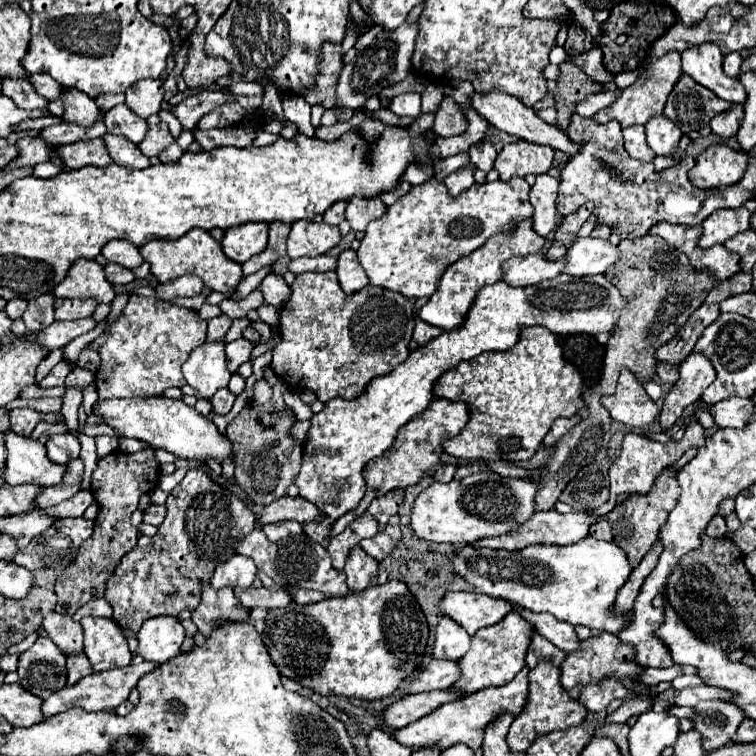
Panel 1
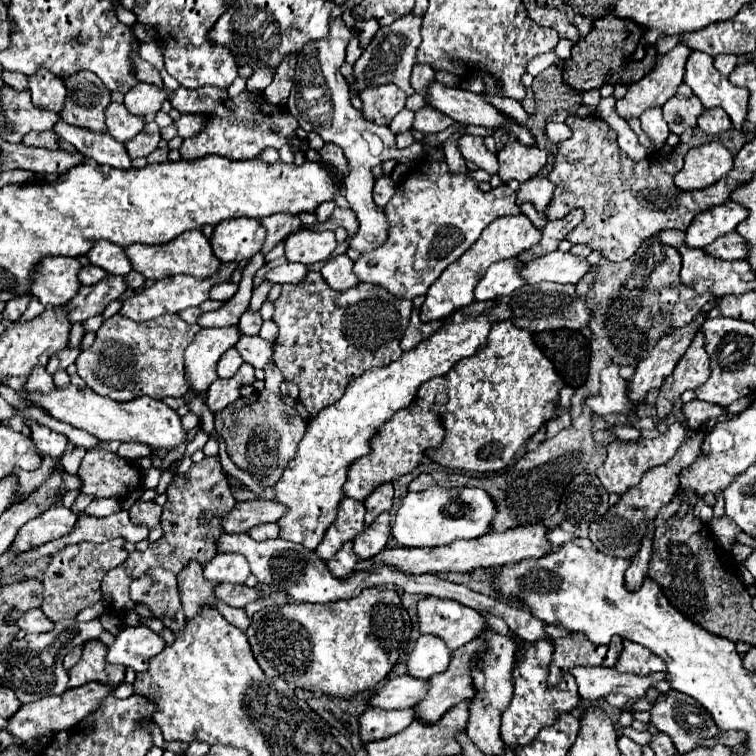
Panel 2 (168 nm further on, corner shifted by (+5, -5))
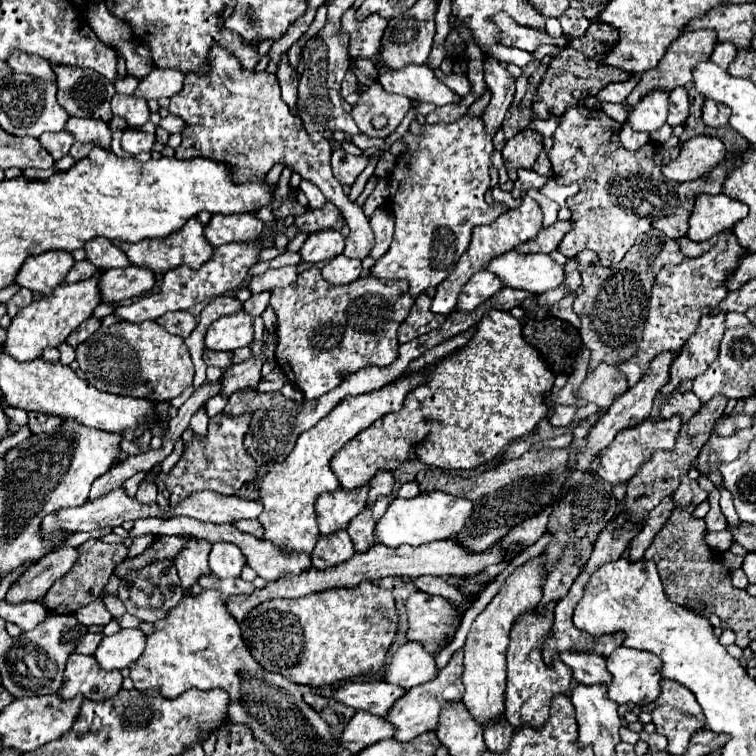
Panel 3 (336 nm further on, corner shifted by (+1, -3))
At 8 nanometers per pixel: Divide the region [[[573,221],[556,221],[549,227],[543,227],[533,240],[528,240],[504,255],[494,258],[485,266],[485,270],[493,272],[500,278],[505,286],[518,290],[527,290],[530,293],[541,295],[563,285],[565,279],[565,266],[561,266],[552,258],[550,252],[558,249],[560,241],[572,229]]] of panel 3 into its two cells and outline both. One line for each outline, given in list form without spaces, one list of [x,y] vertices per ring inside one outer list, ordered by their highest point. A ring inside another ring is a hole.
[[[556,221],[549,227],[543,227],[533,240],[528,240],[516,247],[520,254],[531,252],[551,252],[558,249],[560,241],[563,240],[566,233],[572,229],[573,221]]]
[[[510,250],[494,258],[485,270],[496,274],[505,286],[538,295],[563,285],[565,279],[565,266],[558,264],[550,252],[520,254]]]

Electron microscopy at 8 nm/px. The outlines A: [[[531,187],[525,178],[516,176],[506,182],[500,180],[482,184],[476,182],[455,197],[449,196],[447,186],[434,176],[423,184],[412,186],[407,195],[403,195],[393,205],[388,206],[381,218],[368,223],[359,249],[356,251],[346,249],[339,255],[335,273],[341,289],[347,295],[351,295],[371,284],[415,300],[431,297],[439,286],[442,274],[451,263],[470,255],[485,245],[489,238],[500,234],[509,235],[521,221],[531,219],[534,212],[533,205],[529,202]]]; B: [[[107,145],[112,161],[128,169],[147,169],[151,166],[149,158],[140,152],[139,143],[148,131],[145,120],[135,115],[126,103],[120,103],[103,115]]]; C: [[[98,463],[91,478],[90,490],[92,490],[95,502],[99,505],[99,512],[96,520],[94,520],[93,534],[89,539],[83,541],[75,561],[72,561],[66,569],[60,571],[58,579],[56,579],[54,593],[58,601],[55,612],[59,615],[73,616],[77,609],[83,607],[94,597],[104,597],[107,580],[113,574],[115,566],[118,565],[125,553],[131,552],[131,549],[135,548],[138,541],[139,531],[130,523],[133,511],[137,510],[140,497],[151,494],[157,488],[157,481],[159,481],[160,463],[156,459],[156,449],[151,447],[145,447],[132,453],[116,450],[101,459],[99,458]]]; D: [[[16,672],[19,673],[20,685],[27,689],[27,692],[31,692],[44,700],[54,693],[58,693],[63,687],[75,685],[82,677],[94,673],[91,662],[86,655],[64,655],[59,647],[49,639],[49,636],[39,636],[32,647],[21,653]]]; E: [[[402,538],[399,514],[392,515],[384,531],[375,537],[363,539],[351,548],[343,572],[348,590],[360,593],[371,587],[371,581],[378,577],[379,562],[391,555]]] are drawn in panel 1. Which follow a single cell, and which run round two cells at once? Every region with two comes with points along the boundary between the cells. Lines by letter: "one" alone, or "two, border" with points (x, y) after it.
A: two, border (356, 251), (357, 260), (370, 283)
B: two, border (106, 134), (120, 135), (138, 146)
C: one
D: two, border (66, 656), (66, 671), (66, 685)
E: two, border (360, 545), (364, 552), (378, 562)

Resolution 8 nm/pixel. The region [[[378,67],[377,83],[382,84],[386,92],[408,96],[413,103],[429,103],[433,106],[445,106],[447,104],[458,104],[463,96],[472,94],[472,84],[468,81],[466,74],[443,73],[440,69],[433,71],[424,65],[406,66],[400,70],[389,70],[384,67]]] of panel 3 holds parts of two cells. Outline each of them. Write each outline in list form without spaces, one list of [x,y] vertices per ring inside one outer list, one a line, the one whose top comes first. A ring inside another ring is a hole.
[[[426,64],[406,66],[400,70],[389,70],[380,65],[377,67],[377,83],[382,84],[386,92],[408,96],[414,104],[429,103],[442,107],[458,104],[462,100]]]
[[[440,69],[435,71],[437,77],[444,81],[444,84],[448,86],[448,88],[454,90],[456,94],[460,97],[468,96],[468,94],[472,94],[472,84],[468,81],[466,74],[456,74],[456,73],[443,73]]]

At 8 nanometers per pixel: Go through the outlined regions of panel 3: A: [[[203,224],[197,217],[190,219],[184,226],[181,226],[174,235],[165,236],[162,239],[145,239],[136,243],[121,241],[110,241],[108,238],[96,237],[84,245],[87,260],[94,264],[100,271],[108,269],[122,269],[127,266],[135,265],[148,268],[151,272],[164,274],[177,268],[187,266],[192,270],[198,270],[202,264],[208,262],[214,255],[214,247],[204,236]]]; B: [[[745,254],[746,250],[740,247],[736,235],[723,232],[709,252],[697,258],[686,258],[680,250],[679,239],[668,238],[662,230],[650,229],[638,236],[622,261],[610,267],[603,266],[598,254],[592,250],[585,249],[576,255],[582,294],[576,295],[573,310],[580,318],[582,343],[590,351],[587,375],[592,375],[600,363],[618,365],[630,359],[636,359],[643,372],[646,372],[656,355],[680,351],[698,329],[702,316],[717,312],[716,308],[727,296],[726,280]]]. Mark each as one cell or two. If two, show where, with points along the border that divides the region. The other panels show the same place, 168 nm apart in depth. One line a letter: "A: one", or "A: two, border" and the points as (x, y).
A: two, border (113, 241), (123, 253), (131, 264)
B: two, border (685, 257), (679, 263), (664, 265), (653, 279), (647, 319), (637, 344), (635, 358)

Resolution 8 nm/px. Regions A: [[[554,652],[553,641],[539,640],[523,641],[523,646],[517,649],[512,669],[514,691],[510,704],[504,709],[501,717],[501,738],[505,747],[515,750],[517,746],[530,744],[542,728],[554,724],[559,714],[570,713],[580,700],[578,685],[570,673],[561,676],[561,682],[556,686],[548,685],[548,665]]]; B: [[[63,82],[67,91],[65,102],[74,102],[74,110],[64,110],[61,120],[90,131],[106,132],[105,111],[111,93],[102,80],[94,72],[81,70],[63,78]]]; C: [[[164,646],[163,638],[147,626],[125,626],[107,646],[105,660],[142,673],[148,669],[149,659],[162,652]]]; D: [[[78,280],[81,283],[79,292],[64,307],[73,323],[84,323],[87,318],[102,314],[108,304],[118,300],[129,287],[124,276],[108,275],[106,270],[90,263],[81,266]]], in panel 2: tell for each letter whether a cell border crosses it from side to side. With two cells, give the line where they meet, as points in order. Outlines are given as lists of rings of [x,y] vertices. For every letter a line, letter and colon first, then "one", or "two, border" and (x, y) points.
A: one
B: one
C: one
D: two, border (108, 275), (91, 285), (81, 286)

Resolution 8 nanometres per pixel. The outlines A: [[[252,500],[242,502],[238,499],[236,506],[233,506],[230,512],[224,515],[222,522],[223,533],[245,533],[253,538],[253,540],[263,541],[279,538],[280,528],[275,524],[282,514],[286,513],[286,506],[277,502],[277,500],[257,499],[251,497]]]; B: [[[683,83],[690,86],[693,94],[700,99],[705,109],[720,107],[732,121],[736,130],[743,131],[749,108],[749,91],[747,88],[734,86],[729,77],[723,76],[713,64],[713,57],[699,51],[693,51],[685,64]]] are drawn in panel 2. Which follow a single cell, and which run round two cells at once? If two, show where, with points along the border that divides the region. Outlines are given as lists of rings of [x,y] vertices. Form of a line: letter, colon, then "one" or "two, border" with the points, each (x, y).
A: two, border (274, 523), (266, 522), (254, 525), (244, 532)
B: one

